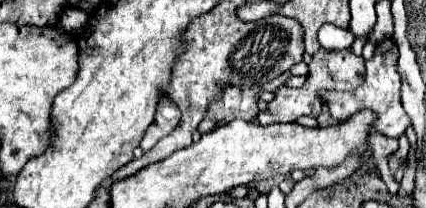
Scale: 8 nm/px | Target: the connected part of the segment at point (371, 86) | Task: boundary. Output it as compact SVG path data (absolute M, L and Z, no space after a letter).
M387 39L381 45L377 45L375 55L369 61L365 61L365 67L367 67L367 75L365 75L365 81L363 81L361 87L357 87L355 91L347 91L347 93L321 89L321 93L319 93L321 101L327 105L329 115L339 123L347 121L349 117L353 117L355 113L359 113L363 109L369 109L369 111L373 111L377 115L377 119L373 121L373 129L377 133L383 133L385 137L403 135L405 129L409 127L409 117L403 111L401 97L399 97L399 89L401 89L399 79L401 77L397 73L397 47L395 47L393 39Z

